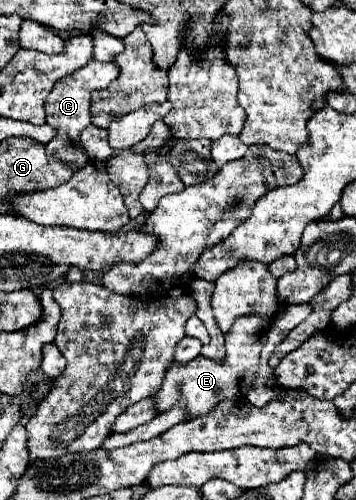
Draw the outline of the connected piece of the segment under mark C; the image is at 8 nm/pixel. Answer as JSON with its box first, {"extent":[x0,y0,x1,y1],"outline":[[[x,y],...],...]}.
{"extent":[46,59,118,169],"outline":[[[92,59],[88,65],[74,71],[72,75],[60,79],[54,85],[54,89],[46,97],[46,107],[48,107],[48,123],[58,129],[58,135],[46,145],[48,155],[54,155],[54,157],[70,163],[74,169],[88,163],[86,151],[82,149],[82,143],[78,137],[80,137],[80,131],[90,123],[90,93],[96,89],[106,89],[116,77],[118,77],[118,65],[114,61],[98,63],[96,59]]]}

